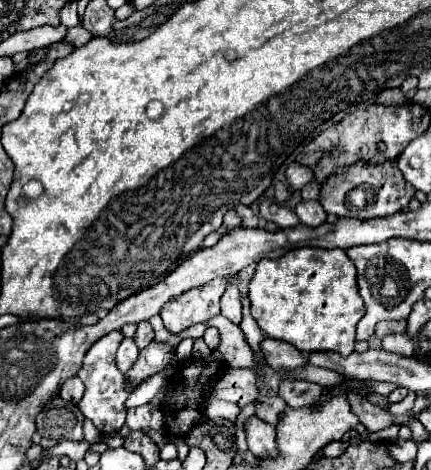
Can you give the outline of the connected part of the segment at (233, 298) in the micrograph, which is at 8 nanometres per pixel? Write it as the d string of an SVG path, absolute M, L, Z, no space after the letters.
M231 278L229 288L221 298L221 314L233 324L241 324L241 300L239 300L239 280Z

